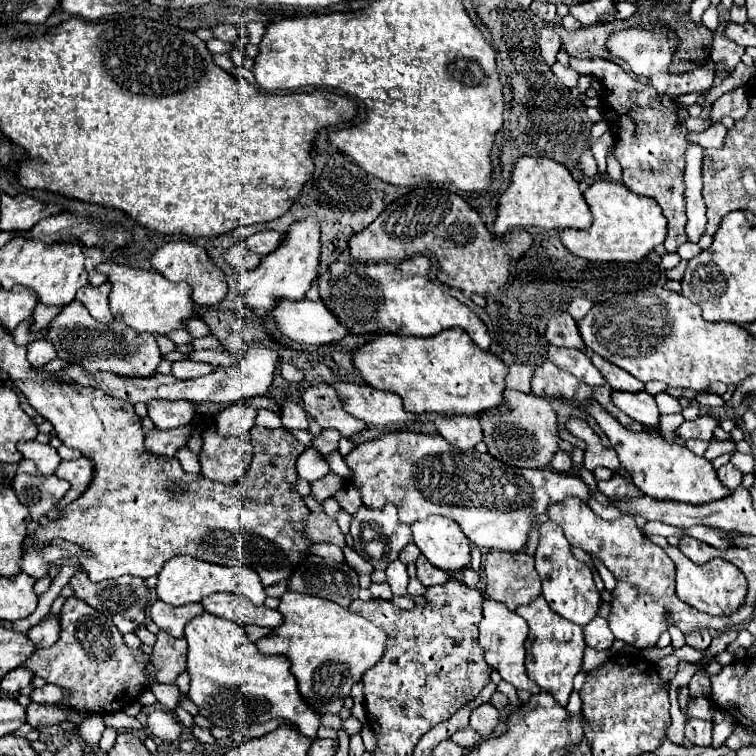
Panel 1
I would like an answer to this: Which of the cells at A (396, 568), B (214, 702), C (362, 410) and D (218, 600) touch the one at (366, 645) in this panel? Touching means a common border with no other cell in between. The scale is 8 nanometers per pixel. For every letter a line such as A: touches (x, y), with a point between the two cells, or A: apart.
A: apart
B: touches (292, 674)
C: apart
D: touches (282, 619)

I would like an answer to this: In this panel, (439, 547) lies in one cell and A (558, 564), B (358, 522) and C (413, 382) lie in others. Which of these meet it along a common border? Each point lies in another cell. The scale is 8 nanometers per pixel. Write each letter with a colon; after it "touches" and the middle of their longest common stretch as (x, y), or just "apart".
A: apart
B: touches (411, 533)
C: apart

